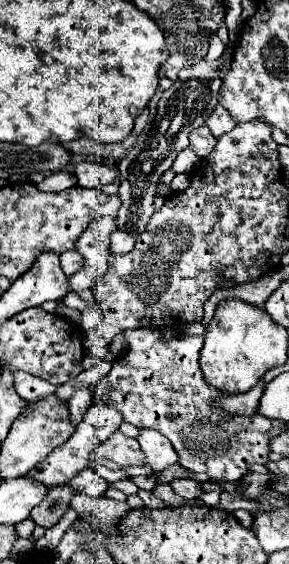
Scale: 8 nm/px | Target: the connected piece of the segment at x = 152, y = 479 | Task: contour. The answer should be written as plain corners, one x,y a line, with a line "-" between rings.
159,474
157,476
133,476
129,480
133,480
133,484
137,484
143,490
153,490
155,484
159,482

